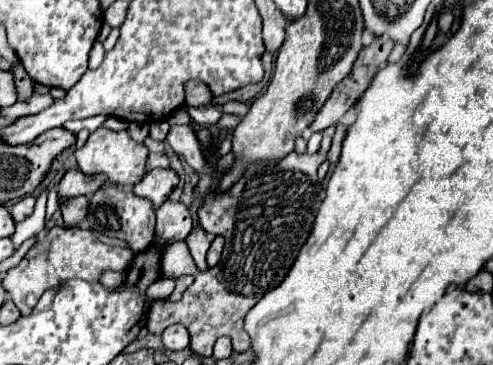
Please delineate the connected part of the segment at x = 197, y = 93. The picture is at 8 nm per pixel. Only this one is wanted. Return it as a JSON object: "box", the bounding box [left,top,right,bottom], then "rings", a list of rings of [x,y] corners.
{"box":[186,80,214,106],"rings":[[[192,80],[186,84],[186,104],[188,106],[208,106],[212,104],[214,96],[210,94],[210,88],[204,82]]]}

